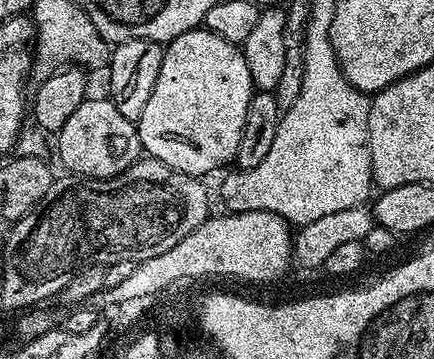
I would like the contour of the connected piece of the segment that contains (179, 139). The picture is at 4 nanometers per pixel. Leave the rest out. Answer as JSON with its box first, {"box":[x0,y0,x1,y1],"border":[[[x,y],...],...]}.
{"box":[137,27,252,178],"border":[[[206,27],[177,35],[166,42],[157,83],[153,83],[149,103],[145,103],[145,111],[141,111],[137,122],[142,152],[190,177],[202,178],[203,173],[211,173],[222,165],[230,166],[237,155],[252,94],[249,63],[245,63],[240,46],[221,39],[221,35]]]}

